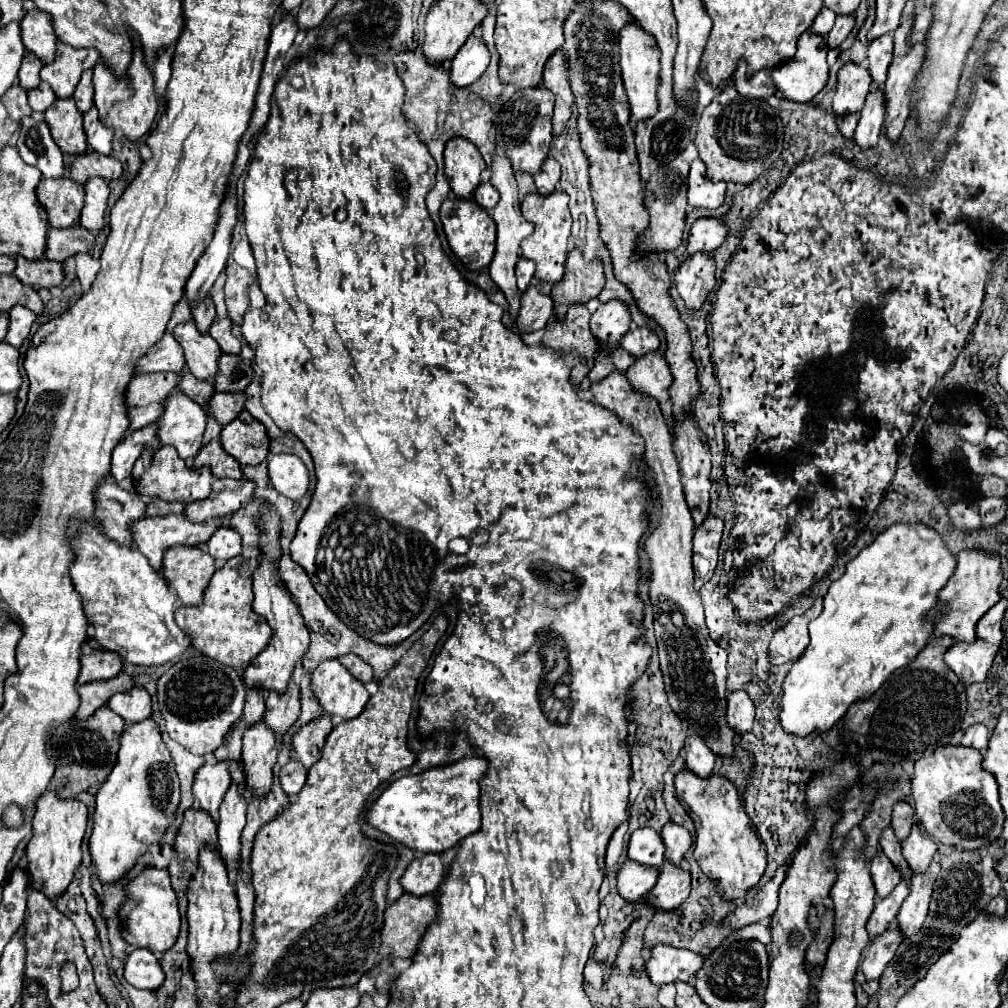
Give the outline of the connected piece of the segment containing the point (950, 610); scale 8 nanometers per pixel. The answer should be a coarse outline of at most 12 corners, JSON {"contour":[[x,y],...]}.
{"contour":[[959,552],[939,592],[947,616],[935,636],[973,642],[977,622],[1001,600],[1003,558]]}

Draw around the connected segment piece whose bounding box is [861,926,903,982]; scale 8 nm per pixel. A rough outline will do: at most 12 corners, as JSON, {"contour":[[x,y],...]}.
{"contour":[[895,926],[875,936],[861,964],[867,982],[879,982],[903,936]]}

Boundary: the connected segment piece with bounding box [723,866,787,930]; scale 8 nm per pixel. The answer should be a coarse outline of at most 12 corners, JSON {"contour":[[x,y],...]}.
{"contour":[[785,868],[745,904],[737,906],[723,924],[737,930],[773,916]]}

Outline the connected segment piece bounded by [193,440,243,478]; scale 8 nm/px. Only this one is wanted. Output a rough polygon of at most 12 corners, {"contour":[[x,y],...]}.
{"contour":[[219,440],[205,444],[195,468],[209,466],[217,478],[243,478],[241,464]]}

